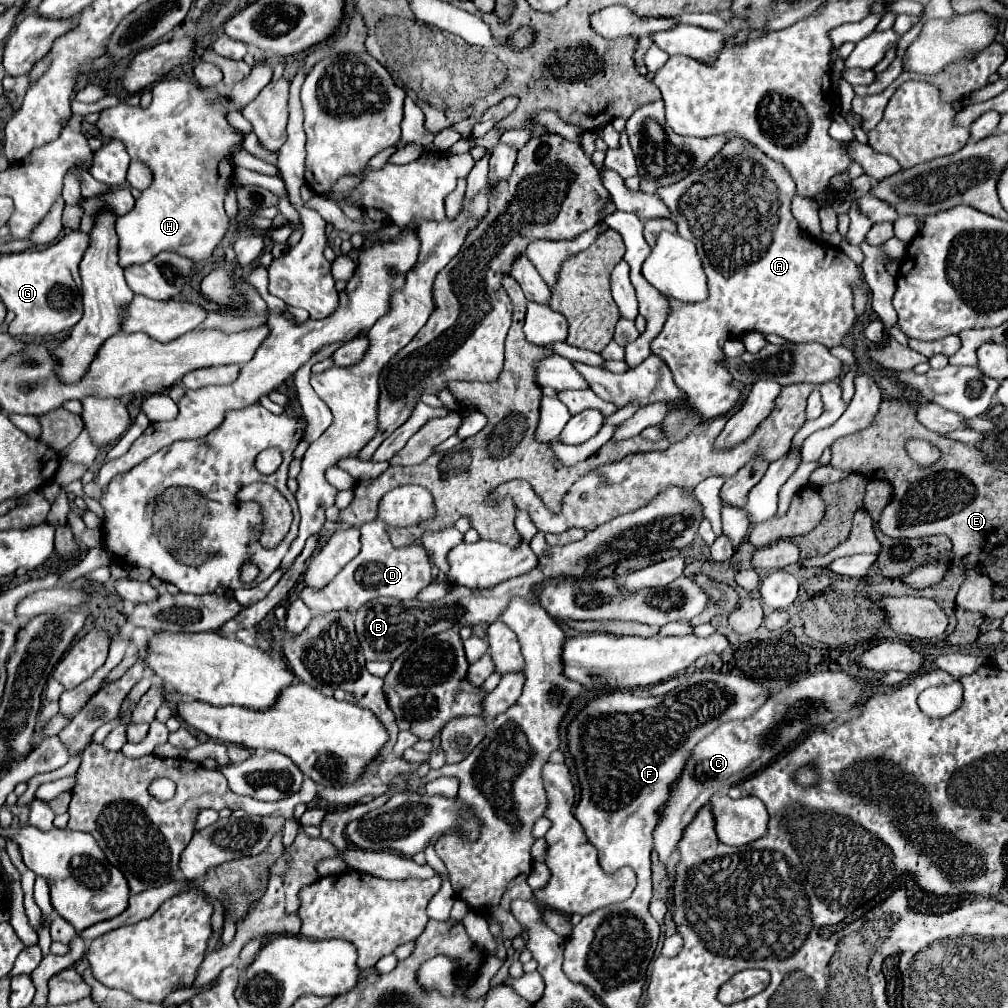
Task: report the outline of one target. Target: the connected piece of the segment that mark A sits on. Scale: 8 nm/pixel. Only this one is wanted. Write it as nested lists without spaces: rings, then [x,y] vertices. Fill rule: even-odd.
[[[732,137],[730,143],[726,143],[726,147],[722,149],[722,155],[716,155],[706,167],[702,167],[702,171],[690,173],[690,177],[678,181],[674,185],[658,187],[658,191],[656,191],[656,195],[664,201],[664,205],[670,209],[670,213],[674,213],[674,219],[678,221],[678,233],[684,239],[690,239],[698,247],[698,257],[702,261],[704,273],[708,277],[708,299],[698,301],[698,303],[684,303],[684,301],[678,301],[678,299],[668,297],[670,313],[668,313],[668,319],[666,319],[660,335],[652,341],[652,353],[658,355],[670,367],[676,387],[682,391],[682,401],[680,403],[686,405],[686,407],[690,407],[692,411],[696,411],[704,421],[728,413],[736,405],[736,401],[740,397],[740,391],[736,387],[732,387],[732,373],[724,367],[722,345],[724,345],[726,339],[740,337],[740,335],[744,335],[748,331],[764,331],[764,333],[776,333],[776,335],[784,337],[786,341],[796,341],[796,343],[800,343],[800,341],[818,341],[818,343],[824,343],[826,347],[836,347],[836,345],[842,345],[844,335],[852,329],[852,325],[856,321],[856,311],[854,311],[854,305],[852,305],[854,303],[854,297],[852,297],[852,289],[850,287],[852,285],[862,285],[858,265],[842,249],[830,247],[824,241],[818,243],[806,231],[802,233],[802,229],[798,227],[798,221],[790,213],[790,201],[792,201],[794,193],[796,193],[796,185],[790,179],[790,173],[788,171],[784,173],[784,171],[786,169],[782,165],[778,165],[772,159],[768,159],[766,155],[762,155],[762,151],[758,151],[752,143],[746,143],[744,139]]]

